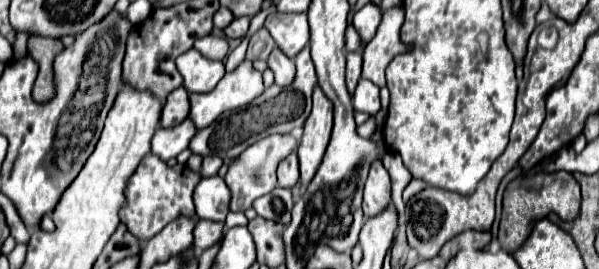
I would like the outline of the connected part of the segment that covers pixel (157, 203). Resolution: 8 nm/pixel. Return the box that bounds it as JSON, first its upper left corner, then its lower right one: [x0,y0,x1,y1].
[120,154,202,242]

